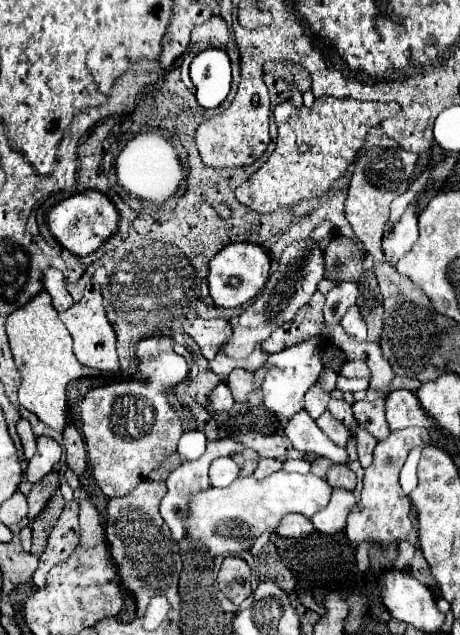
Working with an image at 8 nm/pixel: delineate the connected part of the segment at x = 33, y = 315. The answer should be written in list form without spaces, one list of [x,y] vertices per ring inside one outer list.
[[[40,292],[24,308],[12,312],[6,320],[6,332],[16,366],[22,372],[18,402],[34,412],[44,424],[62,432],[66,426],[66,386],[84,376],[96,376],[92,368],[80,366],[72,352],[72,336],[58,318],[48,292]]]

